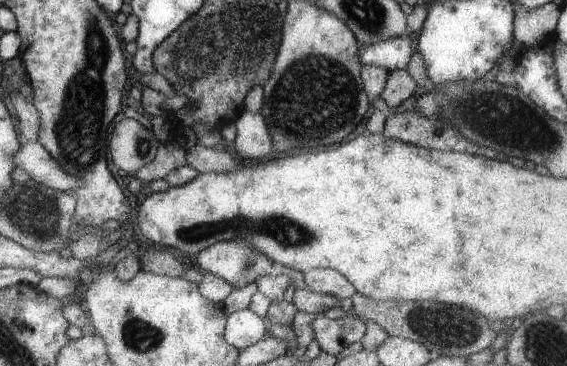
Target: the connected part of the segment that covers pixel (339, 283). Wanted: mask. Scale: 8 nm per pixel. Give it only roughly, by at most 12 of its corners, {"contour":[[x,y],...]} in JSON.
{"contour":[[334,269],[303,275],[306,288],[347,299],[357,288]]}

